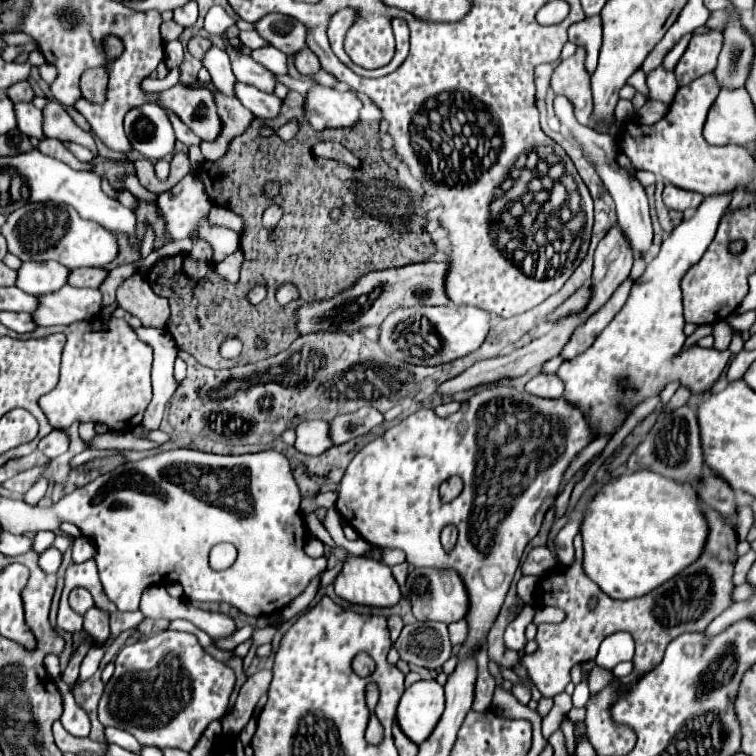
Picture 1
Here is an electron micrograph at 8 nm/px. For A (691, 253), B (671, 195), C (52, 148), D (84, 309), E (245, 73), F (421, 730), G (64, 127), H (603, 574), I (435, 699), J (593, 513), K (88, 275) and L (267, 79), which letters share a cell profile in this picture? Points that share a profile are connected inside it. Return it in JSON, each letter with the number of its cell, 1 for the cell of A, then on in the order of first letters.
{"A":1,"B":2,"C":3,"D":4,"E":5,"F":6,"G":7,"H":8,"I":6,"J":8,"K":9,"L":5}

